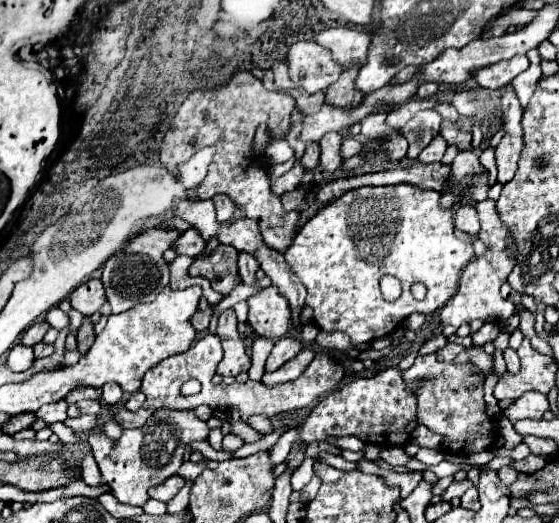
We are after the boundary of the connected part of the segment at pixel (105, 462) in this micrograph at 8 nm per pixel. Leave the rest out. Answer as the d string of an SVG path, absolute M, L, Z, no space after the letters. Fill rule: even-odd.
M158 409L154 413L154 419L148 419L144 427L126 429L118 441L112 441L102 431L98 431L98 433L90 433L88 443L102 471L104 483L112 489L112 495L120 503L142 507L150 499L148 491L156 485L162 485L170 475L174 475L180 469L184 443L188 445L192 441L202 441L208 437L208 433L210 433L208 425L200 421L194 415L194 411Z

